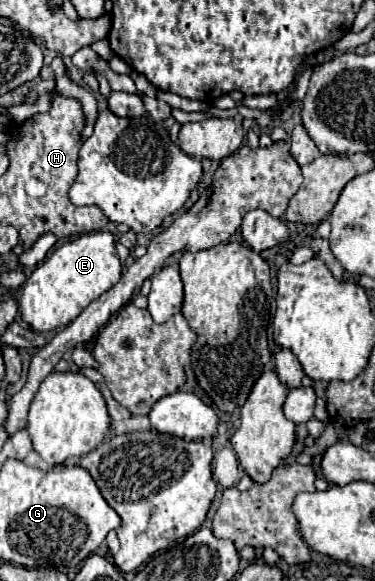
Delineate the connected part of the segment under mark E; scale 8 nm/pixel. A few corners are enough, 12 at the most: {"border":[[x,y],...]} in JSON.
{"border":[[115,236],[55,248],[19,298],[35,332],[69,326],[121,278]]}

